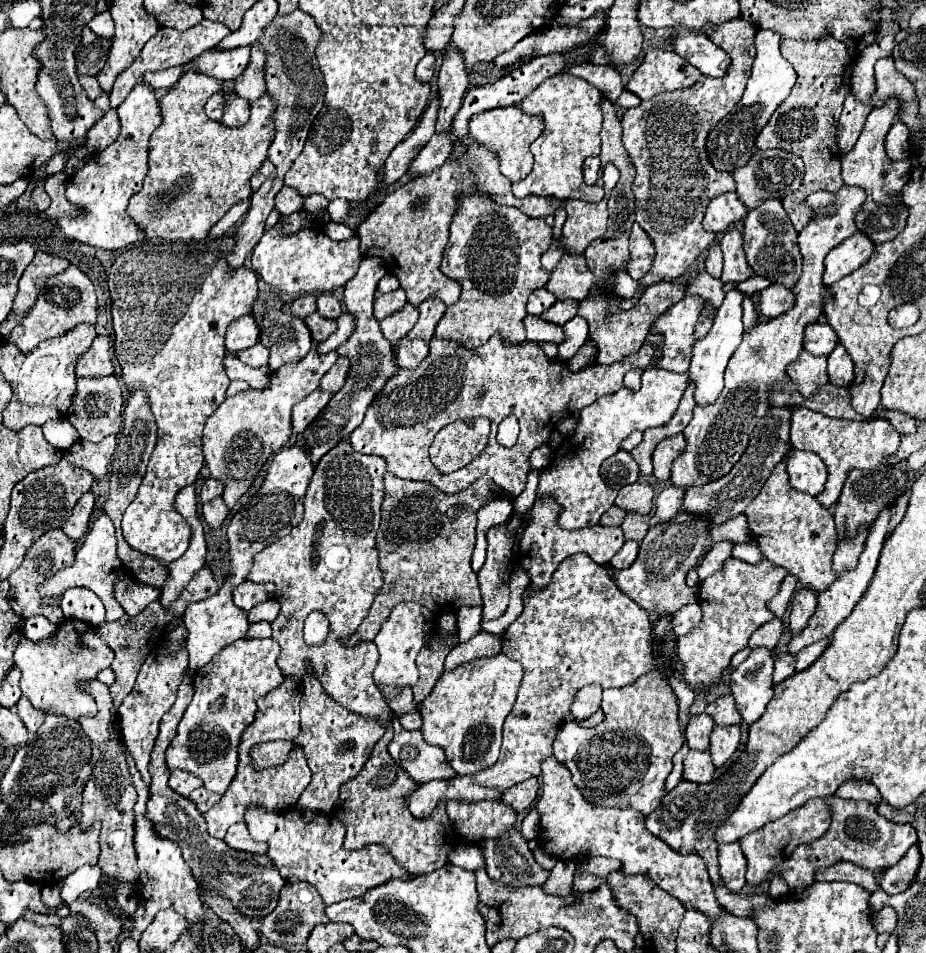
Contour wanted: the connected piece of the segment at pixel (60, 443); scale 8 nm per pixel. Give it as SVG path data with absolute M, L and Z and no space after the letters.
M57 418L57 420L49 420L45 422L43 426L43 434L45 434L45 440L49 444L53 444L57 450L65 450L69 448L77 438L79 438L79 432L73 428L73 424L65 418Z

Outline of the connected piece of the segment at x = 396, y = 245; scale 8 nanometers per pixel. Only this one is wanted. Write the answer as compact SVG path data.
M469 136L469 160L463 160L463 164L445 162L437 172L431 172L429 176L411 180L405 186L397 188L361 222L357 230L363 256L381 258L387 272L399 278L401 288L407 292L407 302L415 308L419 308L427 298L439 298L445 302L445 306L453 306L461 296L461 284L445 276L439 270L439 264L443 260L443 250L449 238L449 224L455 212L455 202L461 192L473 186L489 192L497 204L517 206L521 212L533 218L555 214L555 210L565 204L565 200L543 196L515 198L511 192L511 182L499 174L499 164L493 152L481 148Z

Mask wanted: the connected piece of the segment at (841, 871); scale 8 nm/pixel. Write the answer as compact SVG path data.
M841 862L841 864L835 864L831 868L823 868L821 872L817 872L815 878L817 880L825 880L825 882L833 882L833 880L855 882L855 884L863 886L869 892L877 890L877 882L875 882L873 872L865 870L865 868L857 866L857 864L851 864L851 862Z

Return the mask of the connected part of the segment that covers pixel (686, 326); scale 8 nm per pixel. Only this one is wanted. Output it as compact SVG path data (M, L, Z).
M685 294L683 300L673 304L669 314L665 312L659 320L655 320L655 332L665 336L661 354L656 362L656 367L677 373L687 373L691 364L695 338L695 324L705 301L699 296Z

